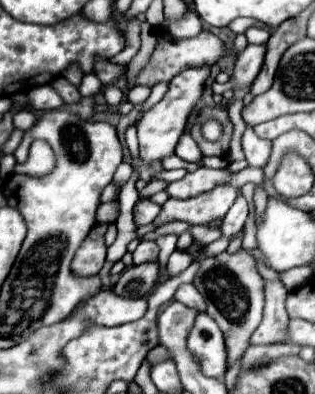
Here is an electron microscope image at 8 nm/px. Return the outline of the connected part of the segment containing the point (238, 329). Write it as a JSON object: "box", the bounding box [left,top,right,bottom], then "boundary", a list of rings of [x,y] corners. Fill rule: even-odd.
{"box":[195,251,263,369],"boundary":[[[239,251],[237,255],[221,253],[217,257],[209,257],[201,263],[201,269],[195,277],[195,287],[201,291],[201,295],[207,301],[207,313],[217,321],[219,329],[225,335],[227,345],[227,369],[233,367],[235,361],[239,361],[245,353],[245,349],[251,345],[251,335],[261,323],[263,315],[263,279],[255,269],[253,257],[249,257],[245,251]]]}

